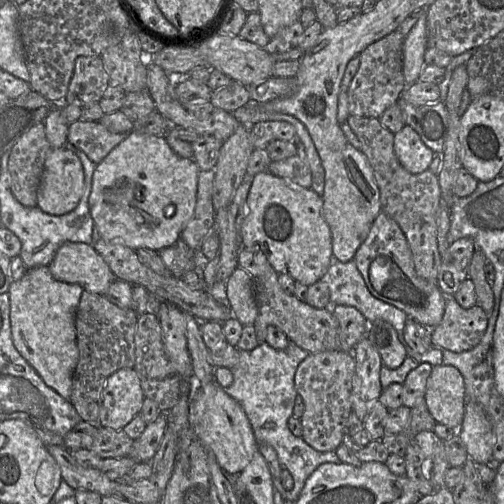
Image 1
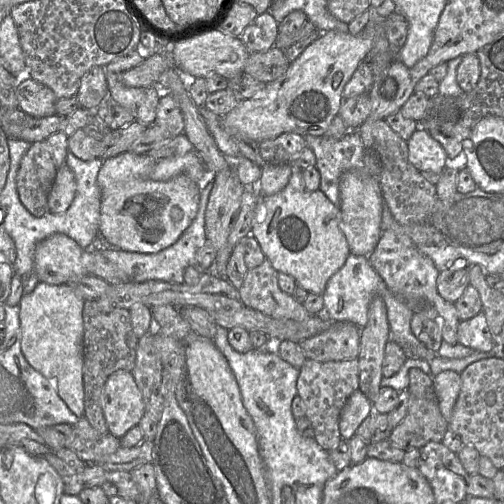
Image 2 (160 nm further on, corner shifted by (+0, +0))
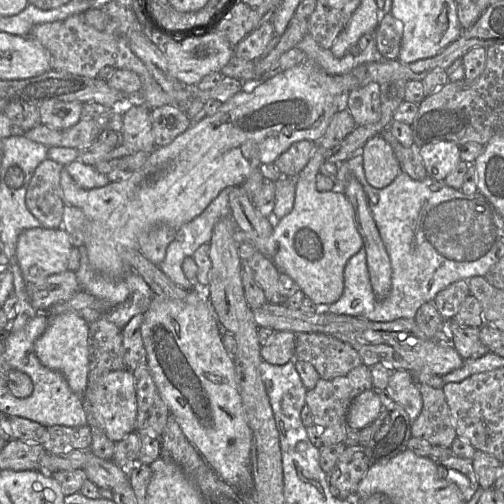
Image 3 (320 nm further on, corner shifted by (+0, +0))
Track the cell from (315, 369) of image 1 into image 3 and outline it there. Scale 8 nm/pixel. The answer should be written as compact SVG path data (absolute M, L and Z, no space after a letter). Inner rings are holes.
M361 364L344 376L332 380L320 378L316 386L306 393L306 404L313 415L313 423L320 430L323 446L343 443L347 430L347 412L355 397L373 389L370 367Z

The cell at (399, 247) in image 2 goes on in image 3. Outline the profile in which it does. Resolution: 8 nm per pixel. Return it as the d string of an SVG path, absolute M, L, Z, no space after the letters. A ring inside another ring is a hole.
M453 319L444 322L444 332L450 334L450 343L464 359L478 359L489 353L480 340L480 328L462 327Z

